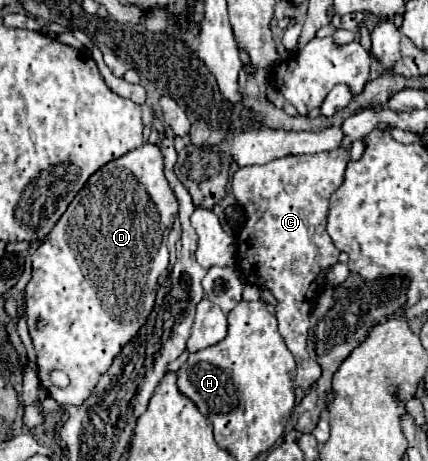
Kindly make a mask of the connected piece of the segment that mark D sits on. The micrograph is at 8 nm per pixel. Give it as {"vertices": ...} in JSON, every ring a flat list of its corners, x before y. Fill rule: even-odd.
{"vertices":[[143,144,131,152,127,152,125,156,105,164,103,168,99,168,83,186,83,190,75,196,75,200,69,204,67,212,61,216,61,220,57,222,57,226,53,228,53,232,43,240,43,244,35,250,33,254,33,278,25,288,25,300,27,300,27,324,29,324,29,334,37,352,37,366,39,366,39,378,41,378,41,386,49,392,49,396,53,400,57,400,61,406,69,406,69,404,83,404,87,400,87,396,93,392,97,380,101,374,107,372,107,368,111,366,113,358,121,352,121,348,139,332,139,328,145,324,149,312,153,310,153,302,155,302,155,292,159,288,159,284,167,278,169,274,169,262,171,262,171,242,175,242,179,238,181,232,175,232,177,226,177,200,167,184,167,178,163,176,163,156,159,146,155,144],[51,370,63,370,69,376,69,386,67,388,57,388,49,374]]}

